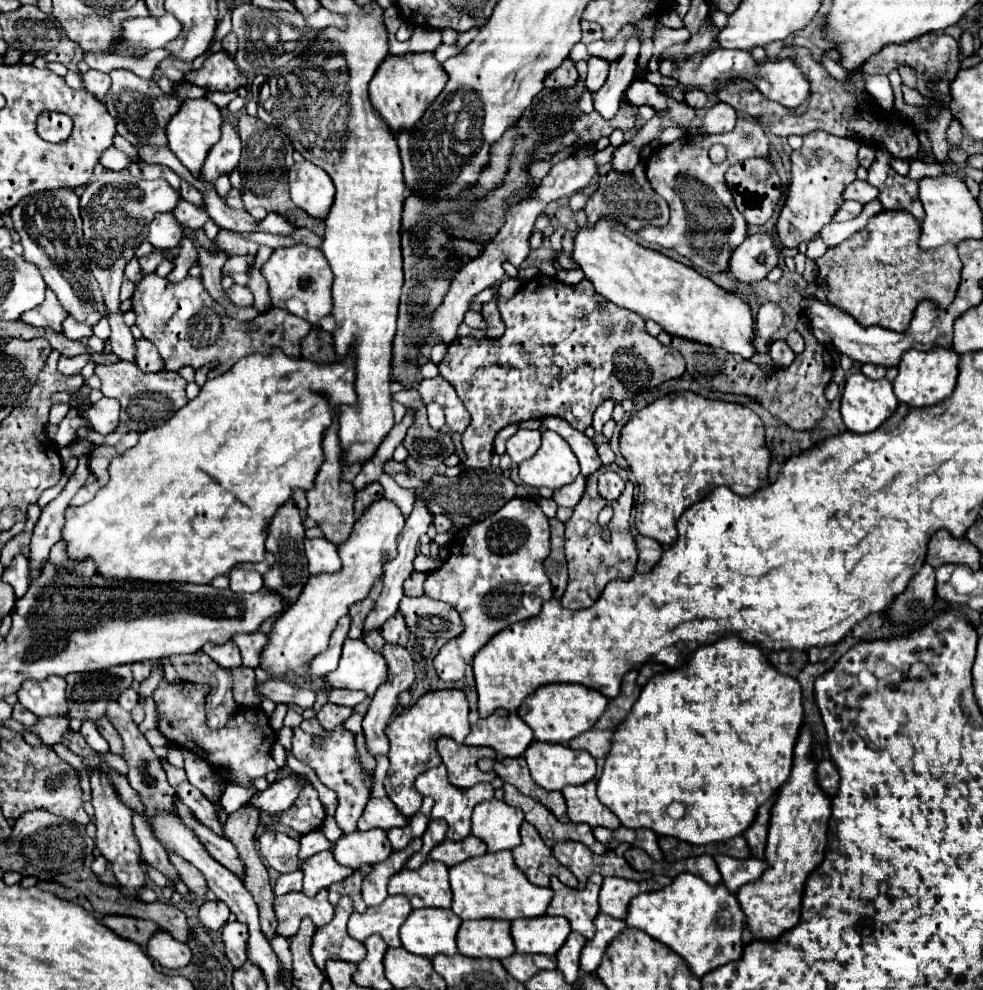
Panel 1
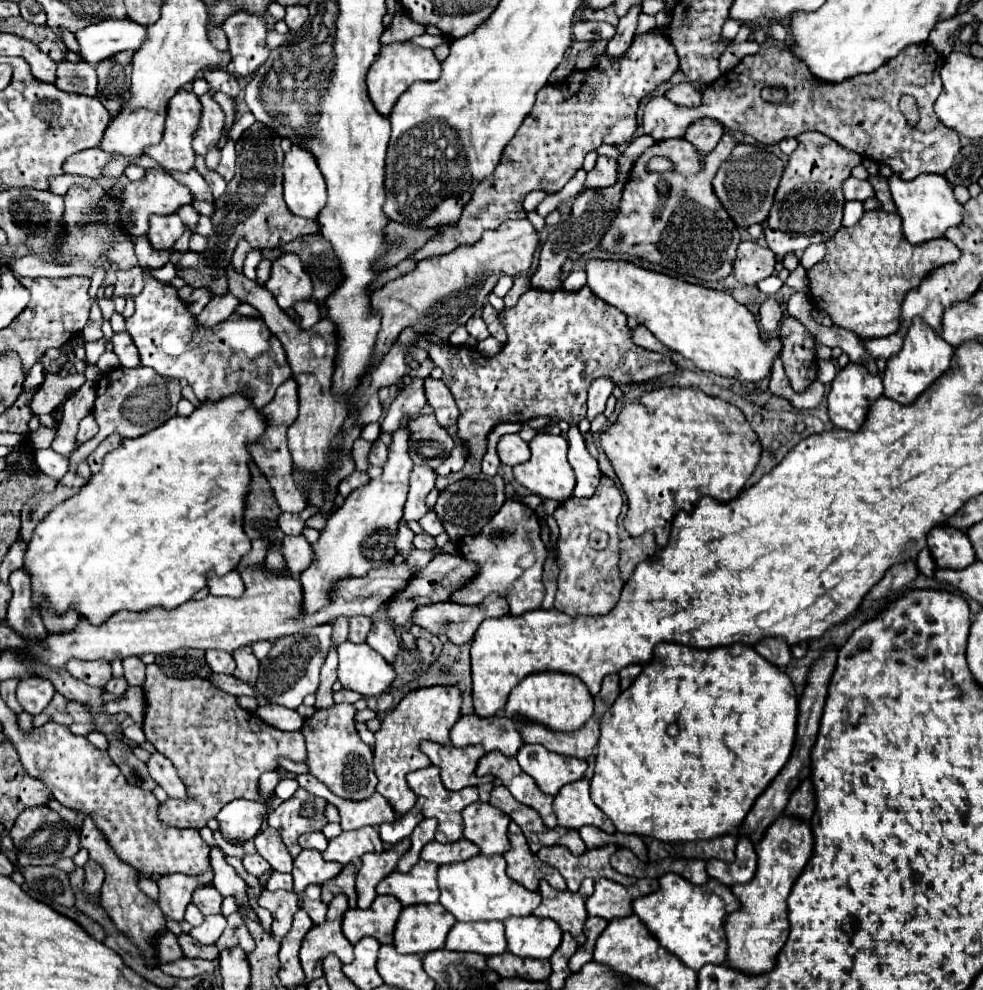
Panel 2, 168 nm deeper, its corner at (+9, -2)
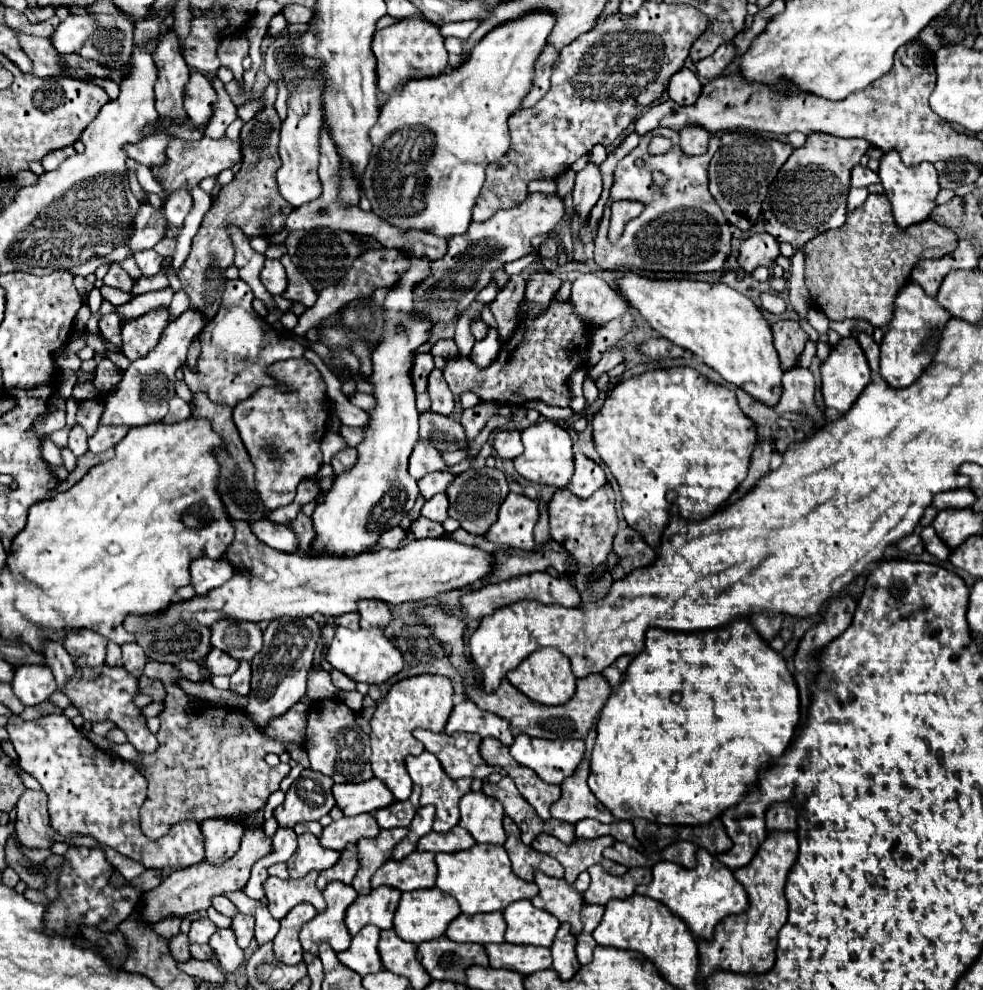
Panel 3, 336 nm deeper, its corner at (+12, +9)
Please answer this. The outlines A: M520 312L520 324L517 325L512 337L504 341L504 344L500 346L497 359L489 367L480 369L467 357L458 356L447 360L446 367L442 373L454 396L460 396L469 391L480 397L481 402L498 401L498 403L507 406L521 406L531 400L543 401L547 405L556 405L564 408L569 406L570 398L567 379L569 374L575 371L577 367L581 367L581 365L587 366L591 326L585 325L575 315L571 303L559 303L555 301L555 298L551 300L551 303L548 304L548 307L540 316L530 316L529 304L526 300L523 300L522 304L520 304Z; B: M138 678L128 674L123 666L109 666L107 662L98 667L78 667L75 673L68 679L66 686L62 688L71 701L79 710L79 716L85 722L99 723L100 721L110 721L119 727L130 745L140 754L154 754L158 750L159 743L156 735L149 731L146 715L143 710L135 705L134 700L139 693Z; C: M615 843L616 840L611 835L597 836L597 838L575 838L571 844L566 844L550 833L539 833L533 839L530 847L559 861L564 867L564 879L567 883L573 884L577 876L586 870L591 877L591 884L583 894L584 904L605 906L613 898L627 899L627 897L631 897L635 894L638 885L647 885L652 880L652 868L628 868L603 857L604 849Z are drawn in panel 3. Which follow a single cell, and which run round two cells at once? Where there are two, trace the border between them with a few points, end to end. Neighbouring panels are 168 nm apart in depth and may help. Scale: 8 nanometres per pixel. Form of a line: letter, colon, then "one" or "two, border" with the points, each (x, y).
A: one
B: one
C: two, border (585, 869), (593, 864), (598, 864), (615, 875), (620, 875), (628, 869)

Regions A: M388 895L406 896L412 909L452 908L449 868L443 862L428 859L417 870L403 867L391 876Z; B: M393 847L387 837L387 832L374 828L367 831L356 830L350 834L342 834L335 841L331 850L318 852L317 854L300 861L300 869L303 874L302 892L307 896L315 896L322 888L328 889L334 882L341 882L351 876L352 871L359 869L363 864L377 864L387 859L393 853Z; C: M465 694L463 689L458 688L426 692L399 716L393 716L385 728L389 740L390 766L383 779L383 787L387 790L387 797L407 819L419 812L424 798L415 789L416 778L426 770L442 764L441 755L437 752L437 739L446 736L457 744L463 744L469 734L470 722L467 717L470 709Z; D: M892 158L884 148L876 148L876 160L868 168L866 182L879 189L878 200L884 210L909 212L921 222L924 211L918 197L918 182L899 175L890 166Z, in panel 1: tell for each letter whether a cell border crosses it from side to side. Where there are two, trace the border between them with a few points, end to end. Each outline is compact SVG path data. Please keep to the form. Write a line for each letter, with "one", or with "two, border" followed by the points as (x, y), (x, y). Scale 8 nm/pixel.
A: one
B: two, border (331, 850), (332, 856), (339, 863), (346, 865), (352, 870)
C: one
D: one

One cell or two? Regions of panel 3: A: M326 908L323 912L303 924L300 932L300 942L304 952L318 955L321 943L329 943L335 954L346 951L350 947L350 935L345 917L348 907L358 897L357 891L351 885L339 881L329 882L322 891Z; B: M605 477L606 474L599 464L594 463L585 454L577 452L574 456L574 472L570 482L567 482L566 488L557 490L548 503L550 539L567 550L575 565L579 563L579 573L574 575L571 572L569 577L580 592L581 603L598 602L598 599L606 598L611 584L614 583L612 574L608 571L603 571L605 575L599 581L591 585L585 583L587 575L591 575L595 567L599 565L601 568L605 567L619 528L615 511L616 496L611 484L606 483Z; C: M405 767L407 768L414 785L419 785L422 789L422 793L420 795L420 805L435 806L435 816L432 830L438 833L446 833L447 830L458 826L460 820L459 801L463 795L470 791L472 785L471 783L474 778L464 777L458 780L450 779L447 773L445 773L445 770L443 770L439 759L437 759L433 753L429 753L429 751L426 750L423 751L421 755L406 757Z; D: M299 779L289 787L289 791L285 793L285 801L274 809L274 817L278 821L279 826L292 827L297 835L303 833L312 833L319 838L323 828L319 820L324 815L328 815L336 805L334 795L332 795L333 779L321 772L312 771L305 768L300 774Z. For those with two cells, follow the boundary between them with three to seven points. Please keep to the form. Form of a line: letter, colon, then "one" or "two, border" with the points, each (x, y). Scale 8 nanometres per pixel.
A: one
B: two, border (606, 484), (603, 484), (586, 498), (579, 498), (565, 488)
C: one
D: two, border (318, 820), (297, 822), (292, 827)

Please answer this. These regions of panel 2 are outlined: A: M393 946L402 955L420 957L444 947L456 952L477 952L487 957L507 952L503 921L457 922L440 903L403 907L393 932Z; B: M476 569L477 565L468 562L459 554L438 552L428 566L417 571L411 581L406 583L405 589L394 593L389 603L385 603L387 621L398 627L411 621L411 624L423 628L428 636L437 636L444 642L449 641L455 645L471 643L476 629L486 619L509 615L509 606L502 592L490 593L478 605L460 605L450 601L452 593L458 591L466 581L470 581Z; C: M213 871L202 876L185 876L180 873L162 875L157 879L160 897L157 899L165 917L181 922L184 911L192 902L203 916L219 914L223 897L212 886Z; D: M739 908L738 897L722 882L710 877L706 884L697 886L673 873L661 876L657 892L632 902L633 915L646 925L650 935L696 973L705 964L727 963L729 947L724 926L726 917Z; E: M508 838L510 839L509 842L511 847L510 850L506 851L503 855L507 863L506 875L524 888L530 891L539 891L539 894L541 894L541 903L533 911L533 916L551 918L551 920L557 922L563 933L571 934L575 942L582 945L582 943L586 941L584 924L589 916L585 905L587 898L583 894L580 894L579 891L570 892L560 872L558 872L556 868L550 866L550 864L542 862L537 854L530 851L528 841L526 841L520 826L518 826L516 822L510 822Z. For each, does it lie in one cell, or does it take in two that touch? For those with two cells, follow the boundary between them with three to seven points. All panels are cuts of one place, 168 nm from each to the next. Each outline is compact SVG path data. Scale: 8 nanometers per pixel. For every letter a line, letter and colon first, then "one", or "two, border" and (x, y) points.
A: two, border (456, 921), (446, 935), (445, 946)
B: two, border (449, 601), (421, 604), (411, 614), (411, 620)
C: two, border (210, 883), (199, 885), (191, 893), (191, 901)
D: one
E: two, border (566, 889), (558, 890), (543, 878), (538, 883), (539, 890)

